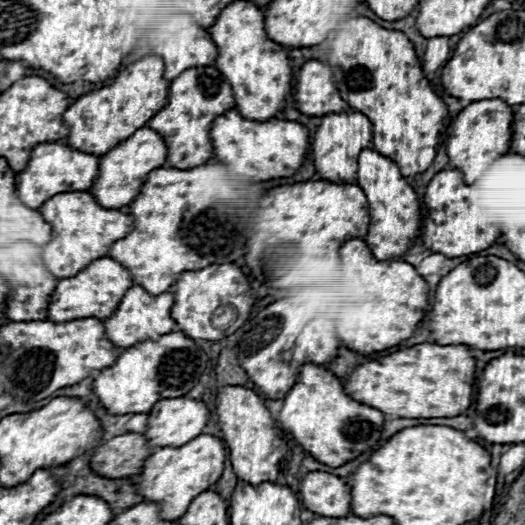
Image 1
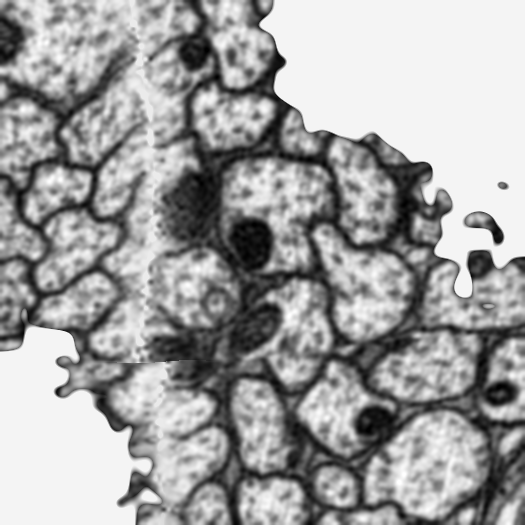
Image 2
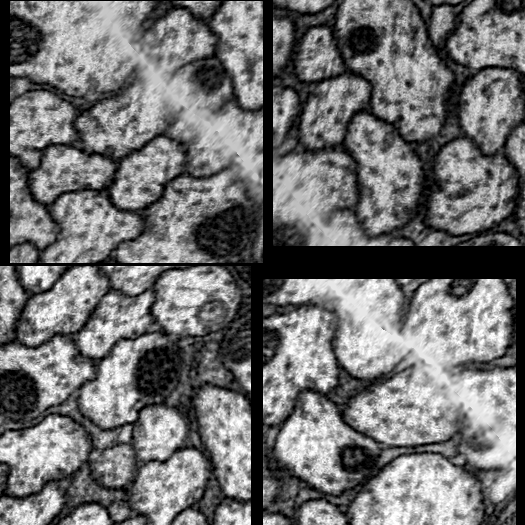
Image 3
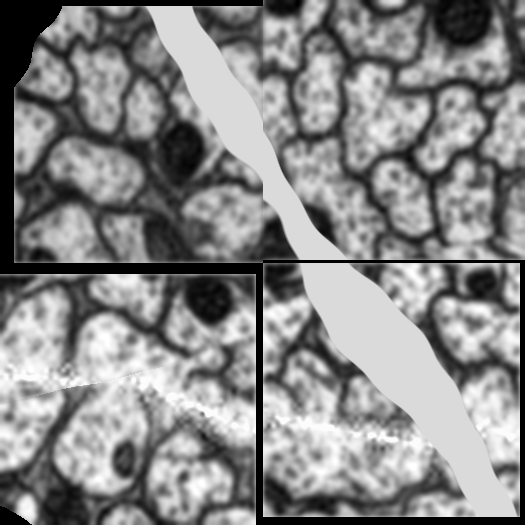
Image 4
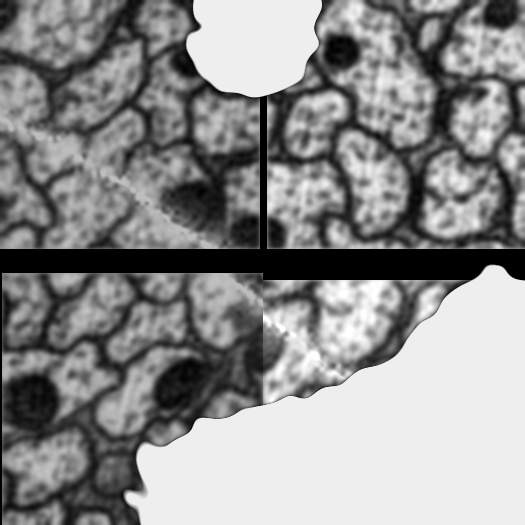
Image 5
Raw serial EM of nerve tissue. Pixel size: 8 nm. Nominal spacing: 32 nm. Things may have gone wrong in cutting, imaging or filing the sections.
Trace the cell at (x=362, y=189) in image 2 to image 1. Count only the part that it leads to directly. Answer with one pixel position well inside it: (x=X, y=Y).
(x=397, y=214)

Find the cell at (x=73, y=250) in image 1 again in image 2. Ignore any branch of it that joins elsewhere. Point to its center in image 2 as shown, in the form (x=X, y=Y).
(x=78, y=242)

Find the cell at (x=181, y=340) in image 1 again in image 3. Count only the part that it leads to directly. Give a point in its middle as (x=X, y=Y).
(x=138, y=373)

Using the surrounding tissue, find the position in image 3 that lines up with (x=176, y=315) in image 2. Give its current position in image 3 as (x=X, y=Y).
(x=168, y=323)

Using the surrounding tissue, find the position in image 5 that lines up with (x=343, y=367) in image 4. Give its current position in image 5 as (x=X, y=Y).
(x=282, y=105)

